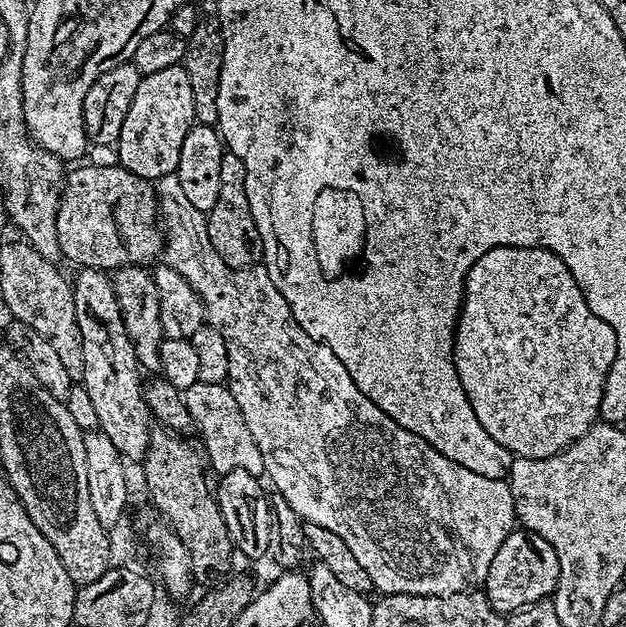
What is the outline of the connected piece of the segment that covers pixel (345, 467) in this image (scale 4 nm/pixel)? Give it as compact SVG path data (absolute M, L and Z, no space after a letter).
M177 173L169 174L157 179L156 193L158 196L158 213L160 225L164 231L164 262L165 265L176 268L188 284L192 284L194 291L200 296L200 300L206 309L206 321L214 326L224 336L224 344L228 344L228 376L226 382L229 385L232 396L236 396L236 404L240 404L240 412L244 416L244 424L248 424L248 432L252 432L252 440L256 440L256 448L260 448L260 456L264 456L264 474L270 477L269 485L277 493L282 494L284 500L291 505L299 515L303 523L311 522L320 524L320 528L328 528L328 532L336 532L341 540L347 544L349 551L356 556L357 563L361 565L371 576L373 589L379 595L388 594L419 594L420 596L448 596L449 594L465 594L481 587L488 576L488 568L492 565L492 559L500 549L500 544L515 529L514 501L512 500L512 488L505 477L489 478L480 476L480 472L472 472L436 452L432 444L428 444L416 432L408 432L392 416L388 416L348 376L348 368L340 364L340 360L323 342L317 342L292 316L288 308L288 300L280 296L280 288L272 284L272 276L268 276L265 265L252 266L248 270L234 270L224 260L220 260L220 252L212 248L212 240L208 240L208 228L206 227L206 214L200 208L196 208L184 196L184 188L180 188L180 180Z

